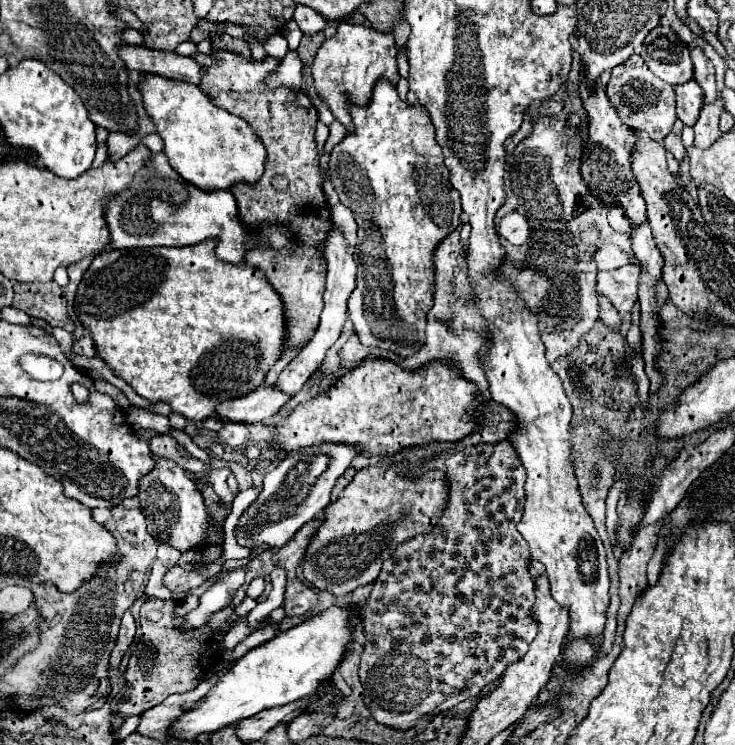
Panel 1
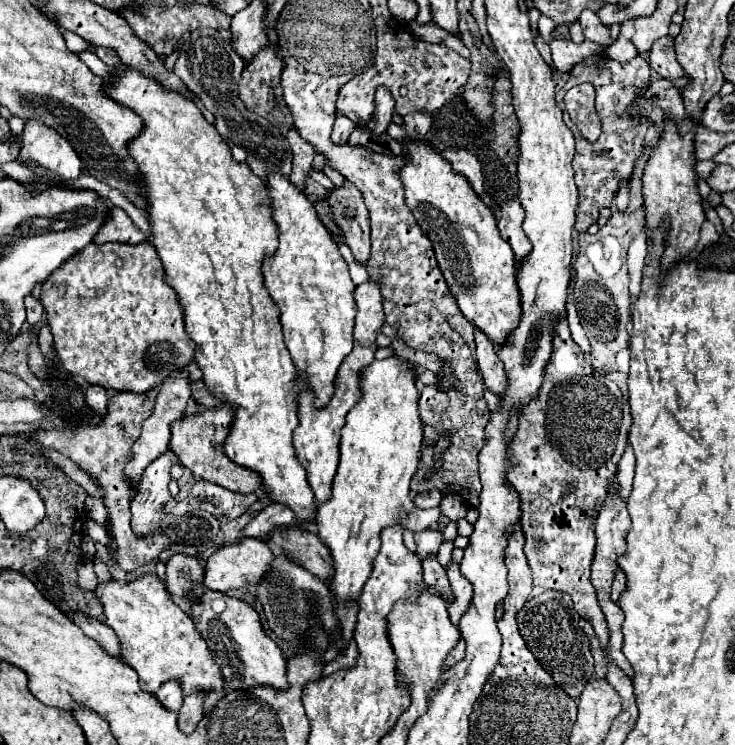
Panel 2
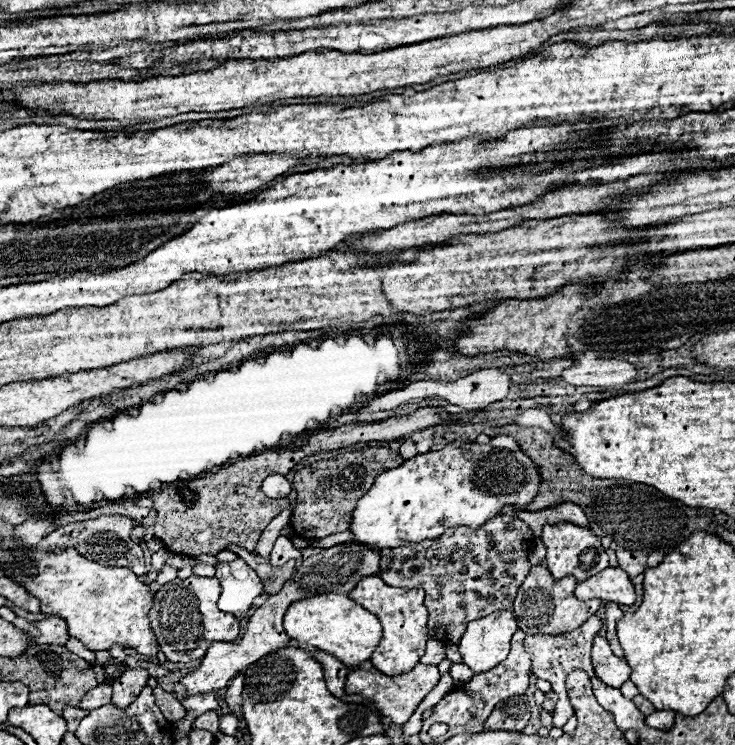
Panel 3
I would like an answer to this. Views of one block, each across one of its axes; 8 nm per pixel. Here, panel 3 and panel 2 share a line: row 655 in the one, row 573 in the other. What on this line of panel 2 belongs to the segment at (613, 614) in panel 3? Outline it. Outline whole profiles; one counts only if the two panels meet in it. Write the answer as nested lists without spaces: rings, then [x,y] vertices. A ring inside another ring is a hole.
[[[618,570],[616,576],[614,576],[614,582],[612,582],[612,600],[614,602],[618,602],[620,594],[624,592],[624,586],[626,586],[626,576],[624,576],[622,570]]]

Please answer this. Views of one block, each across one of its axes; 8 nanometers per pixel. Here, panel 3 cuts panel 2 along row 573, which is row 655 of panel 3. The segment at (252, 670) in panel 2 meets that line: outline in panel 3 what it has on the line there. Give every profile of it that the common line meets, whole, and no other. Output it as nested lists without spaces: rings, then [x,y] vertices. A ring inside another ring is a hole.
[[[188,576],[174,578],[154,594],[150,608],[152,630],[158,638],[160,650],[166,654],[170,662],[190,662],[202,658],[212,642],[232,642],[240,634],[240,624],[236,616],[224,614],[218,610],[220,582],[216,578],[206,576]]]

